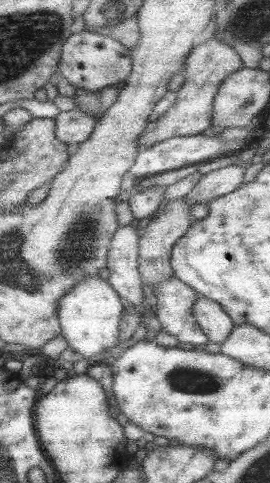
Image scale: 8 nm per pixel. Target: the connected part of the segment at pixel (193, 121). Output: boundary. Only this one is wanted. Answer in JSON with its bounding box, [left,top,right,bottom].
[138,37,242,148]

